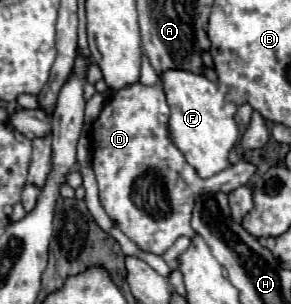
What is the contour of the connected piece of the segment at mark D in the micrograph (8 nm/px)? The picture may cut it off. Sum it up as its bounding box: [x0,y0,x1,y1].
[93,82,255,254]

